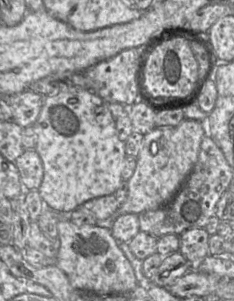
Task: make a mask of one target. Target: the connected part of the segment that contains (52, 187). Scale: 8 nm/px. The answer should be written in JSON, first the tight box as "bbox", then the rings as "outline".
{"bbox":[33,87,125,214],"outline":[[[70,87],[44,97],[43,106],[33,127],[36,146],[43,164],[43,180],[38,192],[45,204],[60,214],[70,214],[85,202],[103,196],[113,195],[121,186],[125,168],[125,144],[120,140],[108,104],[91,90]]]}

